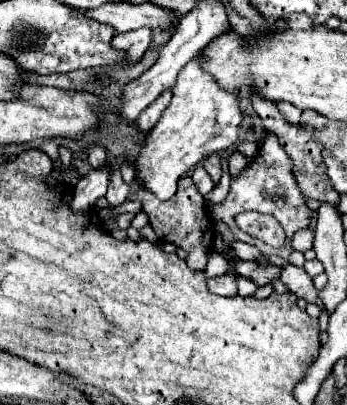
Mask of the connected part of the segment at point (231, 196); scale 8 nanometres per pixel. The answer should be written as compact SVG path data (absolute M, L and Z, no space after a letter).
M268 132L265 144L259 148L257 158L247 164L247 168L243 170L243 174L235 180L231 180L231 190L227 194L227 198L221 204L213 204L209 208L209 214L213 220L225 222L227 226L233 226L233 220L239 212L247 212L247 210L255 210L255 212L263 212L263 214L271 214L275 216L281 226L285 228L287 238L293 238L293 234L299 228L305 228L311 220L311 210L305 206L305 198L293 178L293 162L291 158L285 154L285 150L281 148L279 139L272 132Z

